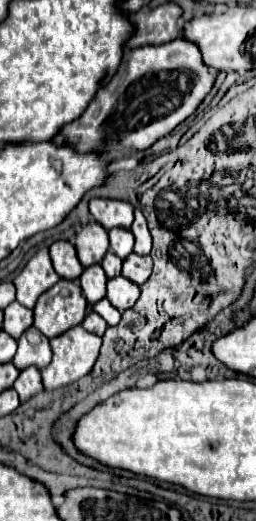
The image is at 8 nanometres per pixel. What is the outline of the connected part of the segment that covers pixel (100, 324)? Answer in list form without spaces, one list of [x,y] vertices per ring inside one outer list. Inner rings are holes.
[[[90,311],[86,317],[84,317],[84,321],[82,321],[82,327],[86,329],[86,331],[92,331],[92,333],[96,333],[96,335],[104,335],[104,331],[106,331],[106,321],[98,315],[98,313],[94,313],[94,311]]]

